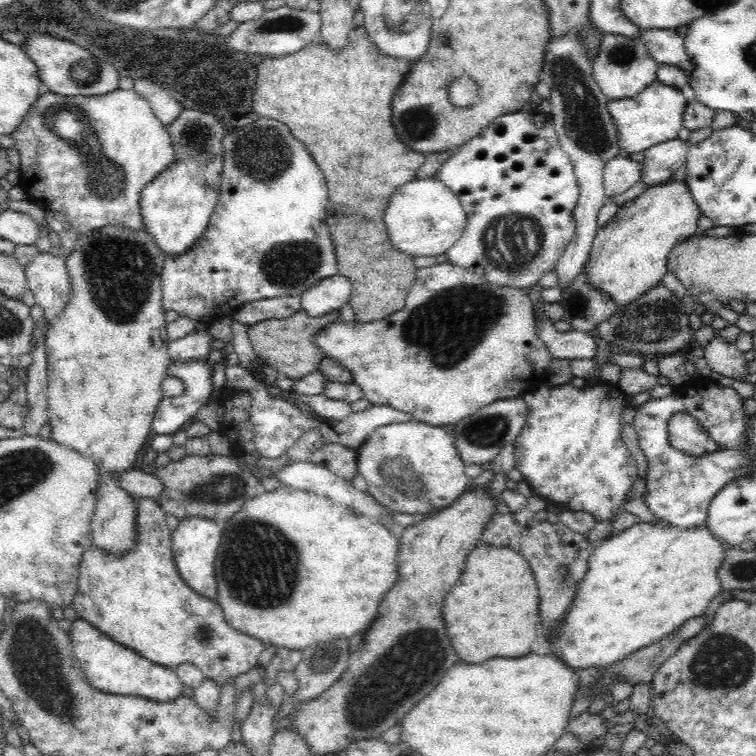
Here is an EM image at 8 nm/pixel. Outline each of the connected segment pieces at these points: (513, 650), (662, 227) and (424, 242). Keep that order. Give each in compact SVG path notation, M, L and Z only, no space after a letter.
M480 542L472 549L472 552L467 556L462 574L447 592L447 596L442 604L443 607L441 608L446 632L448 632L448 636L452 640L452 646L454 646L454 650L456 650L456 654L458 654L458 658L462 662L480 664L480 662L484 662L488 658L520 658L520 656L526 656L526 654L530 653L530 646L532 646L532 642L538 637L538 628L536 628L538 626L538 588L536 588L536 580L534 578L534 573L528 561L523 556L520 556L519 552L514 552L511 548L506 548L505 546L494 548L489 544Z
M685 181L648 187L644 194L619 207L609 222L597 230L584 268L588 283L620 307L642 297L661 284L672 248L699 234L700 215Z
M436 178L412 180L400 186L388 200L384 224L390 242L410 257L436 257L445 254L466 228L466 212L460 200Z

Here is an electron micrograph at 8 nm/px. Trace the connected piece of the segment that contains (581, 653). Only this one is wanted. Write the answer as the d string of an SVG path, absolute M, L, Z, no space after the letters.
M658 518L652 523L640 521L616 536L600 541L588 558L588 570L578 584L564 622L554 632L556 640L548 642L551 652L574 670L593 670L598 666L606 668L658 642L688 619L704 614L708 603L721 592L718 570L728 548L705 525L684 530Z

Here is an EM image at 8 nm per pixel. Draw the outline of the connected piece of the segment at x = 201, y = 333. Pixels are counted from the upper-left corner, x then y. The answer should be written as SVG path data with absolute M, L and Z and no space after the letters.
M199 327L195 333L168 343L167 353L171 361L186 362L192 359L206 359L214 353L210 348L212 337L207 328Z

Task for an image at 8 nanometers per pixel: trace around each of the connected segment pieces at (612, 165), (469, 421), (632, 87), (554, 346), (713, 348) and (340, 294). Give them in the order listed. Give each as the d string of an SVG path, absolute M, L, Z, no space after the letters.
M615 156L606 163L603 170L603 189L605 195L618 196L632 188L642 176L642 163L629 157Z
M520 398L498 400L480 408L456 423L451 433L454 435L455 447L465 466L470 464L487 464L500 452L504 444L513 442L527 421L529 409Z
M603 35L598 53L592 59L594 80L609 100L635 97L656 81L659 64L650 57L648 48L638 39L624 35Z
M543 300L534 304L534 318L537 334L547 345L551 358L568 358L571 360L590 360L598 354L598 347L592 337L585 333L579 335L558 332L554 323L545 316L542 309Z
M714 337L705 346L703 355L711 370L722 376L728 376L738 382L744 382L744 378L748 376L748 361L744 359L744 353L731 343Z
M340 274L331 276L331 278L318 282L312 286L304 295L301 296L301 308L304 309L308 316L318 317L338 311L342 304L348 303L351 298L351 283Z

